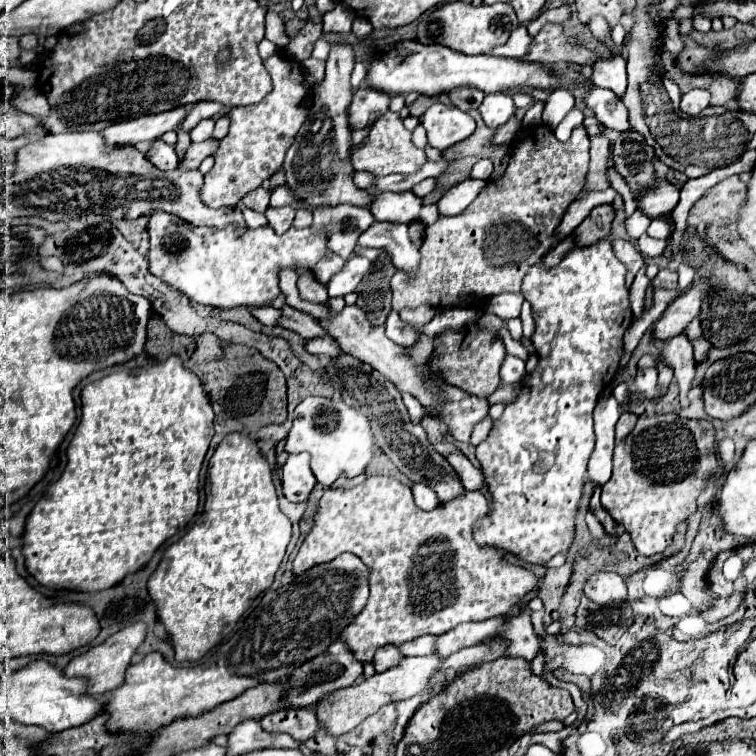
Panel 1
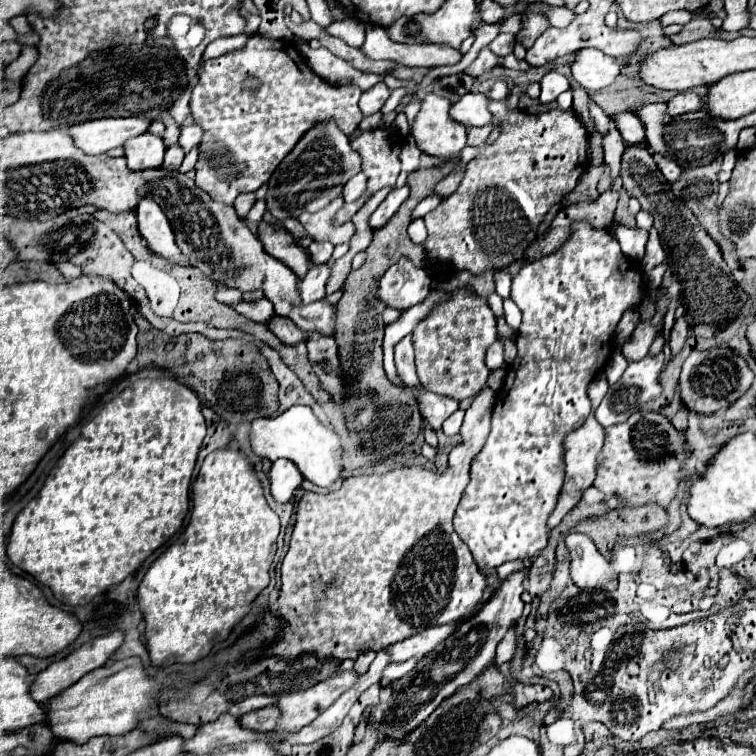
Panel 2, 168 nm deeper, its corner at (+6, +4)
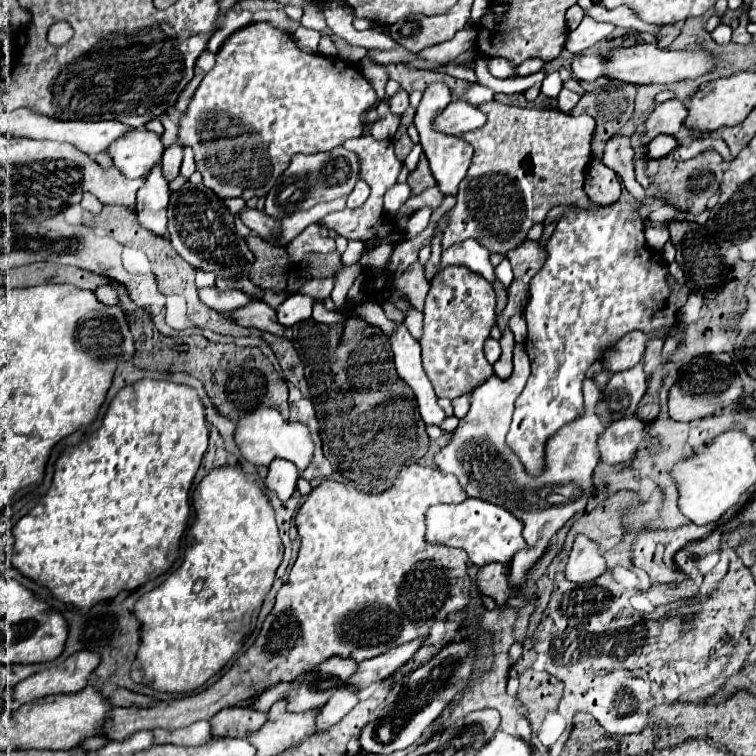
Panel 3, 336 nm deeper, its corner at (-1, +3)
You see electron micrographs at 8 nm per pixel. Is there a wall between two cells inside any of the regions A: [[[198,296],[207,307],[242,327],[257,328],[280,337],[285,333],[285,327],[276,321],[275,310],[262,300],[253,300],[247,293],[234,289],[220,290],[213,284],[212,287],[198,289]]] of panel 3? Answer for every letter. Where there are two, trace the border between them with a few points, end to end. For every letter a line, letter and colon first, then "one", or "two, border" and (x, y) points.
A: two, border (253, 300), (238, 307), (223, 314)

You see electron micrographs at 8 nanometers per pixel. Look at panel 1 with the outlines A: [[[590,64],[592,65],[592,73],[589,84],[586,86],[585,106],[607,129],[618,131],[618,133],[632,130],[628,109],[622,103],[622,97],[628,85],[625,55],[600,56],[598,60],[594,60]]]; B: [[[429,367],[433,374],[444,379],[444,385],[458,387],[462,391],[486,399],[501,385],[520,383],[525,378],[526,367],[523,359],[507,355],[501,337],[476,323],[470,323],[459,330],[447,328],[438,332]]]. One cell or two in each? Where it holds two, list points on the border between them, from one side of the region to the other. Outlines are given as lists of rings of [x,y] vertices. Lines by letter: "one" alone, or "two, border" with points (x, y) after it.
A: two, border (589, 83), (608, 88), (621, 98)
B: two, border (506, 354), (498, 371), (502, 384)

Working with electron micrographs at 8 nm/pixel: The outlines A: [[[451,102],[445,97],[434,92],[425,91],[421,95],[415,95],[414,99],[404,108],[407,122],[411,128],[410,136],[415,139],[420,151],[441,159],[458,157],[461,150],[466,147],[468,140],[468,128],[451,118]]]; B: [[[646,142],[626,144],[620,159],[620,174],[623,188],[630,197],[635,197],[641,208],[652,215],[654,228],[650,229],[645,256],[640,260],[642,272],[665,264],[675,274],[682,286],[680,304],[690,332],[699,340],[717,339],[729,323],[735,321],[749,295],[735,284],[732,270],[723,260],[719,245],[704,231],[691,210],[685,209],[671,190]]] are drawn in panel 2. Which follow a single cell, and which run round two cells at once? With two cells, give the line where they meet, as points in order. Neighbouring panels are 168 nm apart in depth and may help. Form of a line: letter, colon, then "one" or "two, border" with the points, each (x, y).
A: two, border (421, 97), (419, 110), (411, 129)
B: two, border (654, 227), (666, 254), (665, 263)

